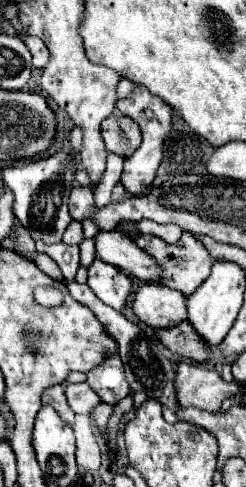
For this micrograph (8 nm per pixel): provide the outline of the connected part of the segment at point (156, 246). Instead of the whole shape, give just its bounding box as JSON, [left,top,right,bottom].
[137,234,213,296]

